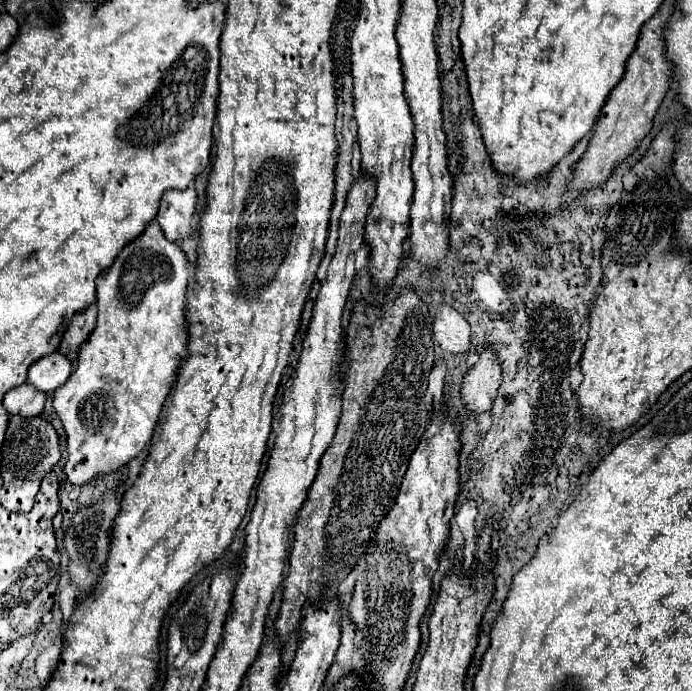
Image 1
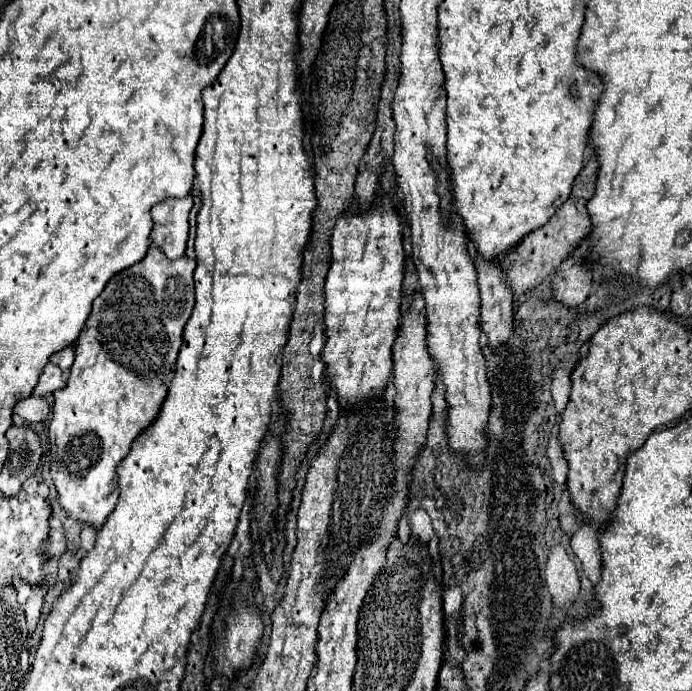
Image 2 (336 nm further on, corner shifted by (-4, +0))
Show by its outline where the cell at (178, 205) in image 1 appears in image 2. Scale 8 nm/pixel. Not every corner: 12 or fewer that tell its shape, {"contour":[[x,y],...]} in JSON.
{"contour":[[191,195],[151,213],[151,243],[169,259],[185,255]]}

